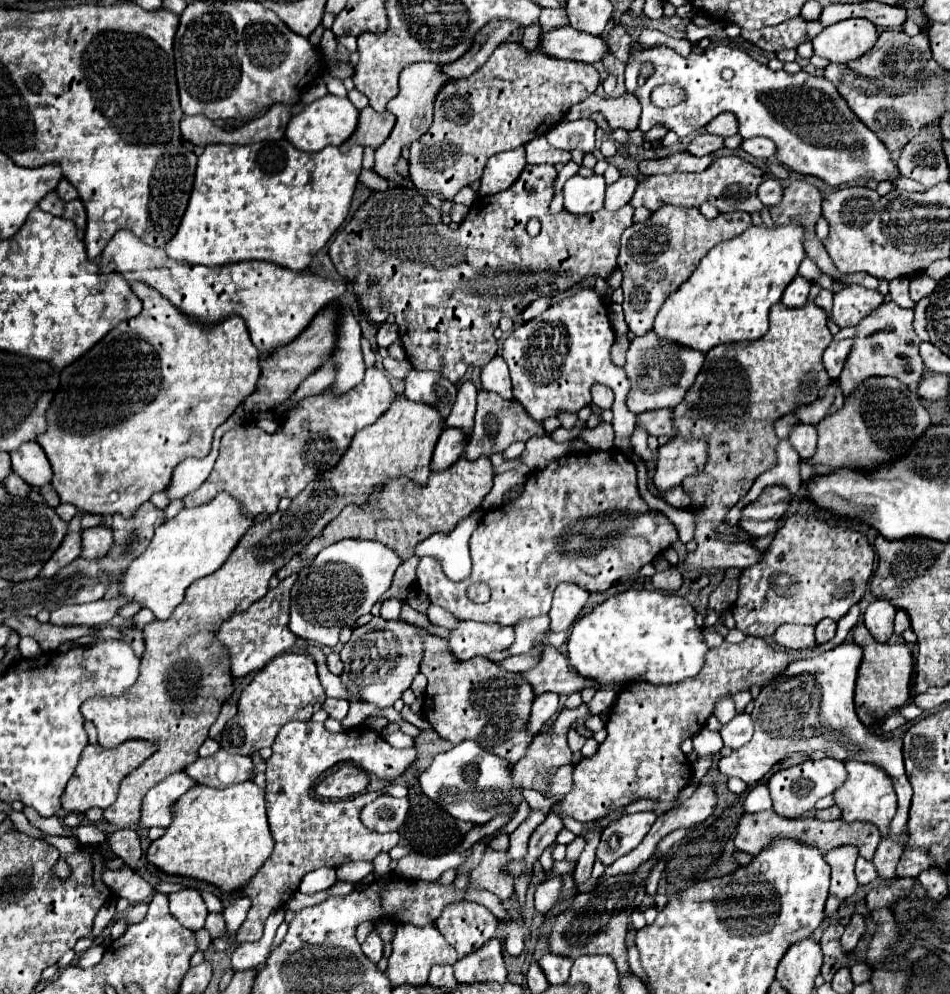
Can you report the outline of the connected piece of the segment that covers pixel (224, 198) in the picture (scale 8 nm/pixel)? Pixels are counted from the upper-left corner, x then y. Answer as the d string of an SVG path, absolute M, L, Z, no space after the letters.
M277 139L277 141L261 141L261 143L249 143L249 145L225 145L225 143L209 143L203 151L203 155L199 157L197 163L197 171L195 171L195 187L191 193L191 201L187 205L187 211L181 219L181 227L177 229L177 235L167 243L165 251L171 259L175 261L185 261L191 265L227 265L227 263L237 263L237 261L273 261L277 265L301 271L305 267L309 267L313 255L331 239L331 235L343 225L349 207L351 207L351 199L355 193L355 187L359 183L359 173L361 173L361 159L363 159L363 147L361 145L353 145L347 153L341 153L337 147L325 147L323 151L317 153L305 153L297 147L293 147L287 139Z

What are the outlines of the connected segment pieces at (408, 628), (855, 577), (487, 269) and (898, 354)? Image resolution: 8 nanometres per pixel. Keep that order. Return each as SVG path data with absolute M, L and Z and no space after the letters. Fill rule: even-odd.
M373 617L367 625L353 629L351 639L343 645L339 655L345 665L339 677L347 691L363 703L385 709L391 707L405 689L409 689L413 677L419 673L421 639L417 639L415 627L403 619L385 621L383 617Z
M789 517L761 559L741 571L739 595L731 607L737 629L753 637L771 637L783 623L817 625L825 617L839 621L861 601L873 565L875 551L863 533L831 527L815 517Z
M545 163L545 165L527 165L527 167L523 169L523 173L519 175L519 179L517 179L509 189L505 189L505 191L501 191L501 193L495 193L495 195L479 195L479 197L473 201L473 205L471 205L471 209L469 209L469 215L465 217L465 221L459 225L457 231L453 231L451 227L447 227L447 225L441 221L441 211L435 209L435 207L427 201L427 197L425 197L421 191L417 191L415 187L413 187L413 189L409 189L409 187L389 187L387 191L377 191L377 193L373 193L373 195L355 211L355 215L351 217L351 221L337 233L337 237L333 239L333 243L331 243L331 247L329 247L329 257L331 257L333 265L335 265L335 269L339 271L339 275L345 277L345 279L349 279L349 281L353 283L353 289L355 289L359 301L361 301L361 307L363 307L363 311L369 315L371 321L381 321L381 293L383 293L383 299L387 299L387 303L389 303L389 309L387 309L387 311L395 315L395 323L397 323L399 335L401 335L401 345L403 345L403 349L405 349L405 353L407 353L409 363L413 363L413 367L417 367L417 369L421 369L421 371L435 371L435 373L441 373L445 379L449 379L451 383L457 385L457 383L461 381L461 377L465 375L465 371L467 371L469 365L485 367L485 365L493 359L493 355L497 353L497 341L495 341L495 337L493 337L493 331L497 329L499 319L501 319L503 315L515 317L515 315L519 315L531 301L535 301L535 299L541 297L541 295L555 295L557 291L565 291L565 289L569 289L571 285L575 285L577 281L581 281L583 277L587 277L589 273L591 273L591 275L599 275L599 277L605 279L605 277L611 275L611 271L617 267L617 243L619 243L621 233L633 223L633 221L631 221L631 217L633 217L633 207L631 207L631 205L625 205L625 207L621 207L621 209L615 211L615 213L601 209L601 211L591 213L591 215L569 215L569 213L565 213L565 211L561 211L561 213L557 213L557 215L551 215L551 213L549 213L549 201L553 199L553 181L555 181L555 177L557 177L557 169L555 169L553 165L547 165L547 163ZM531 217L537 217L537 219L541 221L541 233L539 233L537 237L529 237L527 231L525 231L525 225L527 225L527 221L529 221ZM511 271L519 271L519 287L517 287L517 291L515 291L515 285L513 285L513 281L511 281L511 289L509 289L509 291L513 291L513 293L509 293L507 289L499 289L499 285L497 285L505 275L511 275ZM479 279L485 279L485 283L487 283L489 287L483 289L483 291L479 291L479 285L481 285Z
M883 301L865 319L861 319L861 323L857 323L855 331L857 335L853 337L853 347L839 375L839 385L845 395L853 391L853 387L857 387L863 379L873 377L873 375L877 377L891 375L891 377L901 379L907 385L919 383L925 367L919 355L921 339L913 331L913 309L903 309L893 301L889 303Z

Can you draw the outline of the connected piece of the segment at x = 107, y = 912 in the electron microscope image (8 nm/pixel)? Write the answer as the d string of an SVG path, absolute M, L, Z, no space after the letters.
M113 898L107 905L104 905L97 913L92 933L95 937L99 936L99 934L104 930L104 928L111 922L115 913L116 913L116 903L118 898Z

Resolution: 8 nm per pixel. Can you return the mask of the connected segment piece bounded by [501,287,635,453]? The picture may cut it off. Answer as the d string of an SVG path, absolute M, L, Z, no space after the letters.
M579 289L575 295L555 303L543 315L517 327L503 343L501 357L509 365L513 395L525 405L527 413L535 421L543 421L557 411L577 413L591 403L591 385L609 385L615 393L613 421L615 421L615 447L629 453L629 435L635 429L635 413L625 405L631 389L629 379L621 367L615 367L609 357L609 349L615 341L615 331L609 321L609 307L603 297L593 289Z

